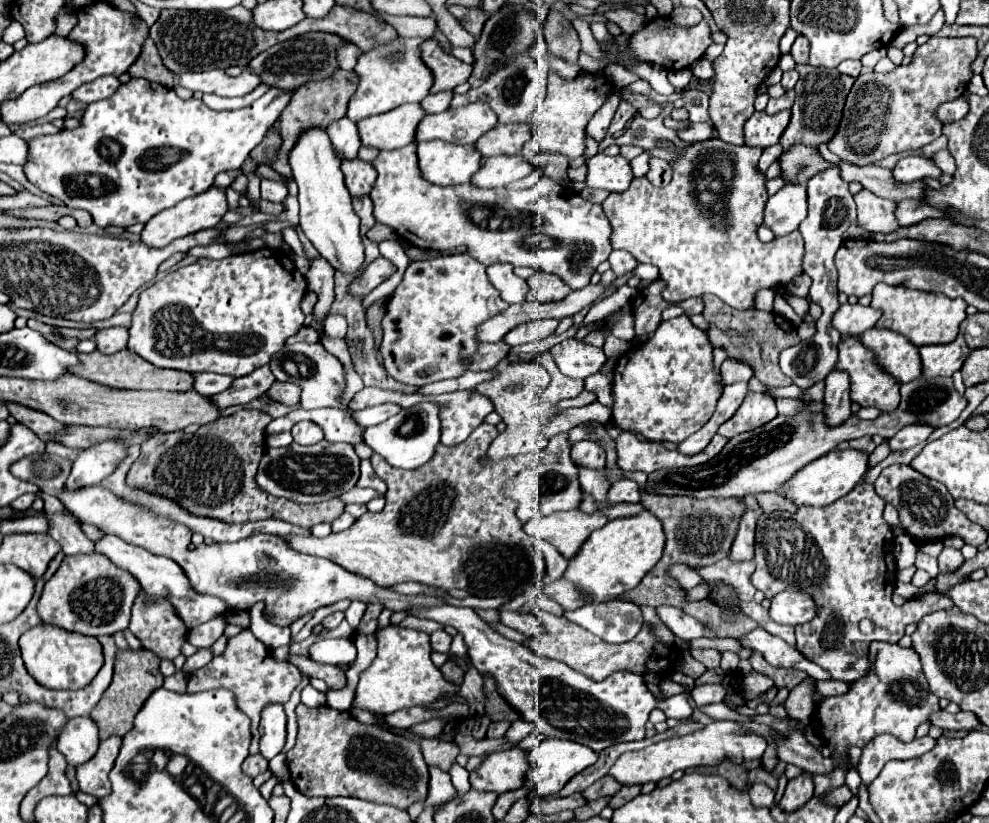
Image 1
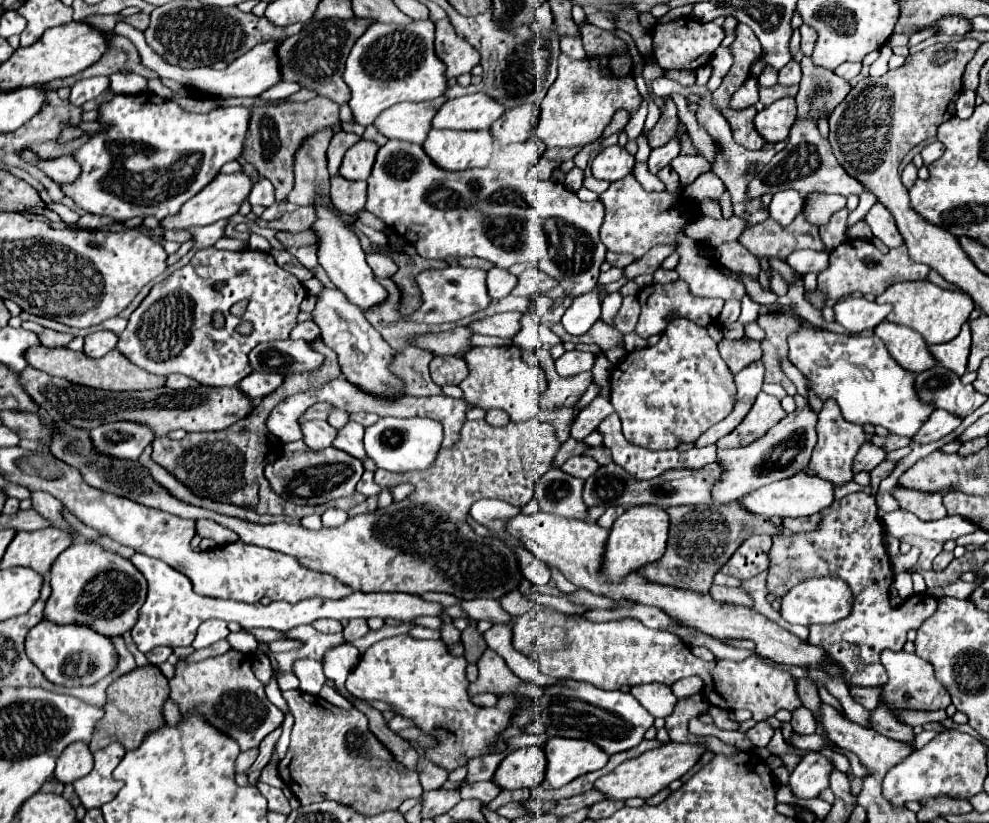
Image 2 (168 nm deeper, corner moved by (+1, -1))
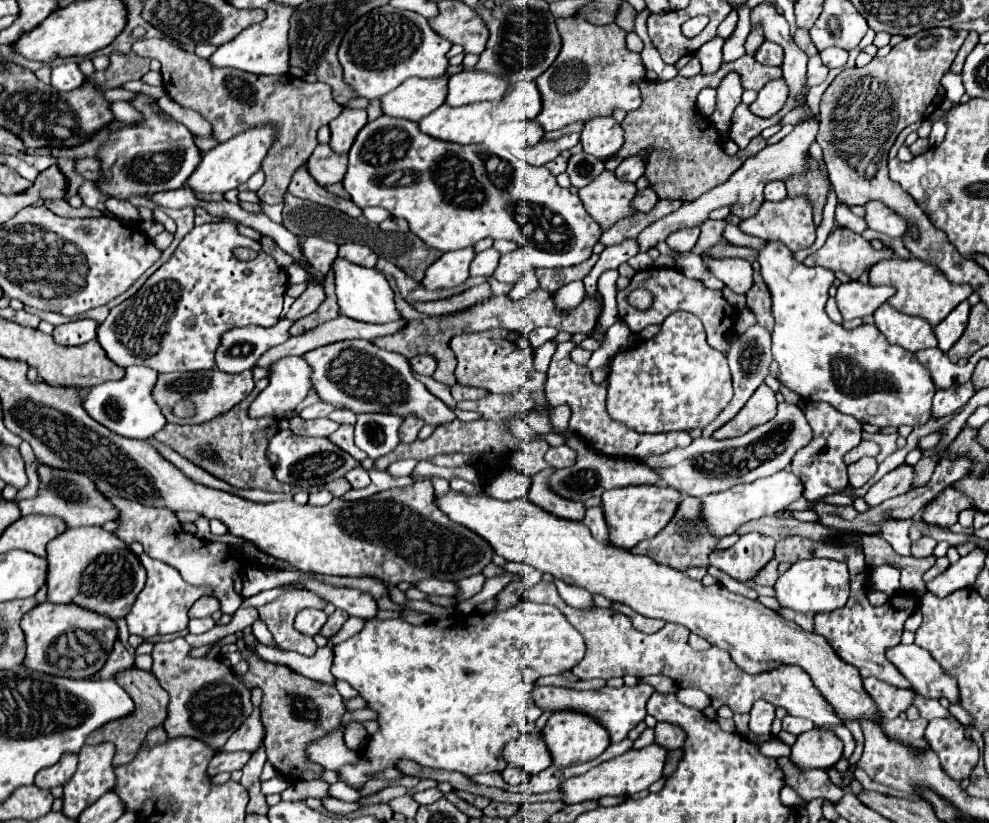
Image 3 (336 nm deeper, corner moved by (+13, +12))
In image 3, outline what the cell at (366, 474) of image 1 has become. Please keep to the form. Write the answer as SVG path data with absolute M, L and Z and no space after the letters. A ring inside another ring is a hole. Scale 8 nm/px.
M361 466L353 468L351 472L347 472L345 478L351 482L353 488L365 488L365 486L369 486L369 474L367 474L367 470L361 468Z

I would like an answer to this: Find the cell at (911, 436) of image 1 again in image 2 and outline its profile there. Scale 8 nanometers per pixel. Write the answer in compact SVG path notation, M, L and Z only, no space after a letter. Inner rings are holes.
M935 409L933 415L923 423L923 427L919 429L919 433L915 435L913 441L919 443L931 443L937 441L945 435L949 435L951 431L955 431L961 425L961 417L955 417L953 413L947 413L945 409Z

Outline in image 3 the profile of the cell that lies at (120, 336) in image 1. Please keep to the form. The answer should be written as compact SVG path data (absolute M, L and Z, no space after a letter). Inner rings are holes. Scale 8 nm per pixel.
M89 318L71 320L63 326L57 326L53 332L53 338L57 344L63 344L63 346L81 346L97 338L97 326L99 324Z

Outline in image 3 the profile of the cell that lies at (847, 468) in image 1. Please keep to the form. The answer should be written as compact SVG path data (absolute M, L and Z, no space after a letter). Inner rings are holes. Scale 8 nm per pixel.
M781 470L773 476L759 478L749 484L737 484L735 488L729 488L725 492L705 496L705 498L701 498L701 506L703 506L703 518L705 518L707 526L711 528L711 532L715 536L723 538L723 536L733 534L743 522L761 518L761 516L771 516L771 514L787 508L791 502L799 500L801 496L803 496L801 480L791 470Z

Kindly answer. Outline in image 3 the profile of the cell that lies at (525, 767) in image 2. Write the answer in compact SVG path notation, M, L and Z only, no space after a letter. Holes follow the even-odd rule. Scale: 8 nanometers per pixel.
M523 734L517 740L511 740L501 750L501 758L515 768L525 770L527 774L537 774L551 764L549 752L539 734Z

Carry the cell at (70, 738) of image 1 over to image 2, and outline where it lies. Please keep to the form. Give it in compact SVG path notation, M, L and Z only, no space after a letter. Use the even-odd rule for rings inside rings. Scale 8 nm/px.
M75 743L71 747L67 747L61 757L57 759L57 767L55 767L55 779L63 785L75 783L77 779L89 775L93 769L93 755L89 751L87 745L83 743Z

